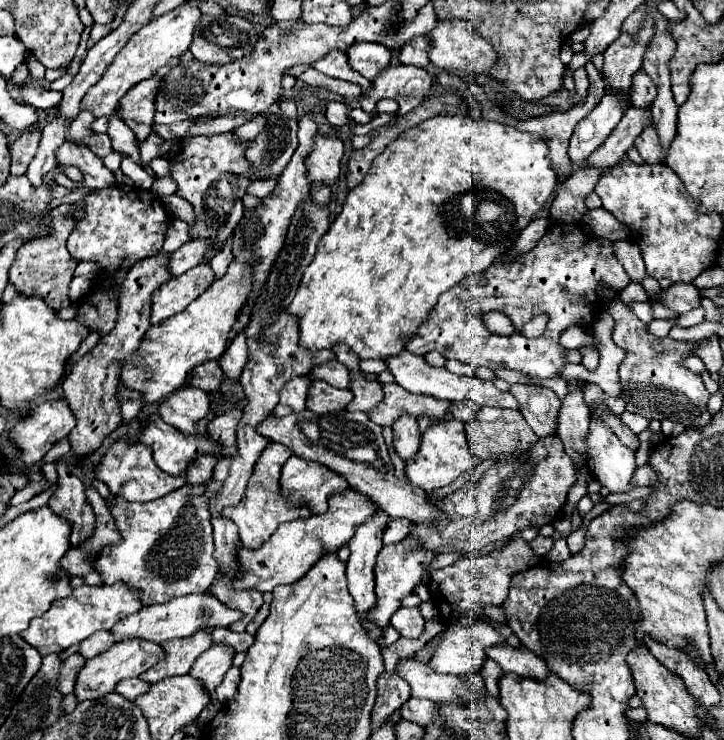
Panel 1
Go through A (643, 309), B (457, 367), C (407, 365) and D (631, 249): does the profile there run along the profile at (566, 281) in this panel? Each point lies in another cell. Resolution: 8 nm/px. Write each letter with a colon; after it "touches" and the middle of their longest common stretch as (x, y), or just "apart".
A: apart
B: touches (462, 362)
C: touches (414, 353)
D: touches (620, 263)

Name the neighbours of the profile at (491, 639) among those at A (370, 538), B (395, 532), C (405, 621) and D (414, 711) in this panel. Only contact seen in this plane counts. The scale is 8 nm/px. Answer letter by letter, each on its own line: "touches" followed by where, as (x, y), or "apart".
A: apart
B: apart
C: apart
D: apart

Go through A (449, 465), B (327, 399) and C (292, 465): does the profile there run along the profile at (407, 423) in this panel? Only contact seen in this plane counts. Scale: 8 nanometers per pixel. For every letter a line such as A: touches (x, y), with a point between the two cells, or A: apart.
A: touches (417, 450)
B: apart
C: apart

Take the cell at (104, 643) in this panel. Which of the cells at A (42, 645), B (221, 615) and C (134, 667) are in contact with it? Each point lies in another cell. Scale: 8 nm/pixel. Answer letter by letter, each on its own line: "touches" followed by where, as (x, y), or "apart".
A: touches (92, 635)
B: touches (112, 636)
C: touches (101, 652)

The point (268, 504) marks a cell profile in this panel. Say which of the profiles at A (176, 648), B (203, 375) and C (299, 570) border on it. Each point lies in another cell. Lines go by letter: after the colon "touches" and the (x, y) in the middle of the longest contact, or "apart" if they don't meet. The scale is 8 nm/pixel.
A: apart
B: apart
C: touches (273, 532)

